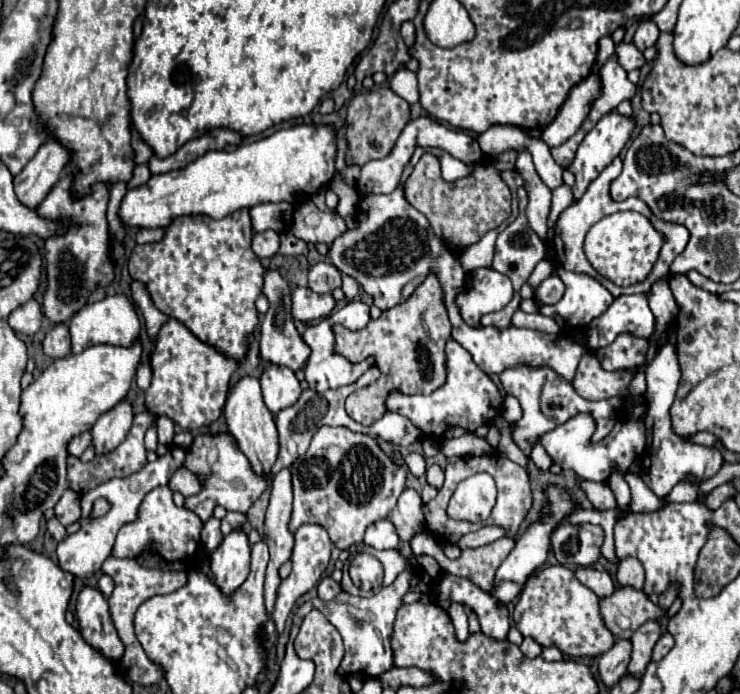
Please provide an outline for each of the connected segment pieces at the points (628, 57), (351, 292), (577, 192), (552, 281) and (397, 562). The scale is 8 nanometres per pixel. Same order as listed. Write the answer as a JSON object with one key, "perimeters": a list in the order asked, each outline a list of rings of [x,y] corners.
{"perimeters":[[[[619,42],[615,46],[615,56],[617,56],[617,62],[623,70],[631,72],[635,68],[641,68],[645,64],[645,58],[643,58],[643,52],[639,52],[633,44],[627,44],[627,42]]],[[[343,276],[341,290],[343,290],[343,294],[345,294],[347,300],[353,300],[357,296],[357,292],[359,292],[359,284],[351,276]]],[[[611,112],[611,114],[607,114],[605,118],[601,118],[601,120],[597,122],[597,126],[583,138],[583,142],[581,142],[577,154],[575,154],[575,160],[573,160],[573,164],[569,166],[569,170],[575,174],[575,186],[573,186],[573,196],[575,196],[575,200],[579,200],[579,198],[585,194],[587,186],[589,186],[589,184],[603,172],[603,168],[607,168],[607,166],[613,162],[613,158],[623,150],[625,142],[629,140],[629,136],[631,136],[631,132],[633,132],[633,126],[635,126],[633,118],[627,118],[627,116],[621,116],[621,114],[617,114],[617,112]]],[[[553,274],[553,276],[549,276],[545,282],[541,282],[541,286],[537,288],[537,292],[535,292],[535,302],[537,302],[537,306],[559,302],[563,292],[565,292],[565,284]]],[[[361,546],[359,552],[363,552],[363,550],[369,552],[369,554],[373,554],[383,564],[383,570],[385,570],[383,586],[389,586],[397,578],[397,574],[401,574],[409,566],[409,562],[405,560],[405,556],[399,550],[395,550],[395,548],[393,550],[375,550],[371,546]]]]}

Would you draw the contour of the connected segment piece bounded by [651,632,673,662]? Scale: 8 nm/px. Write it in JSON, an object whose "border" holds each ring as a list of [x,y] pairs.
{"border":[[[661,634],[661,638],[657,640],[657,644],[655,644],[655,648],[653,648],[653,656],[651,656],[651,660],[661,660],[669,650],[673,648],[673,636],[671,634]]]}

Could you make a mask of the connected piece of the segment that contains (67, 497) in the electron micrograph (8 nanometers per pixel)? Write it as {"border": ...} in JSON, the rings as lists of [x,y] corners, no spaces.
{"border":[[[65,490],[59,502],[55,504],[55,516],[63,526],[69,526],[79,520],[81,508],[79,508],[79,494],[73,490]]]}

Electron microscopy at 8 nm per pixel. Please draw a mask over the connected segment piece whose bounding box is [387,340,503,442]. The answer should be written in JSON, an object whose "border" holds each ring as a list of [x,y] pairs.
{"border":[[[449,340],[445,352],[449,366],[445,386],[437,388],[429,396],[405,396],[401,392],[393,392],[387,398],[387,410],[407,416],[423,434],[437,442],[463,436],[465,432],[475,432],[479,426],[489,424],[495,416],[499,416],[503,408],[503,396],[497,386],[483,370],[477,370],[477,364],[469,358],[469,352],[461,344]]]}

